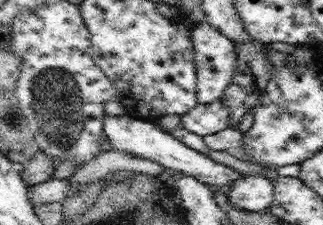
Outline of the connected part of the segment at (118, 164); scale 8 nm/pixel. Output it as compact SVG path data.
M115 149L101 151L98 157L76 168L69 177L74 193L90 182L106 180L116 172L126 173L135 171L151 176L157 176L165 170L163 165L150 161L145 157L136 157L131 153L116 151Z

